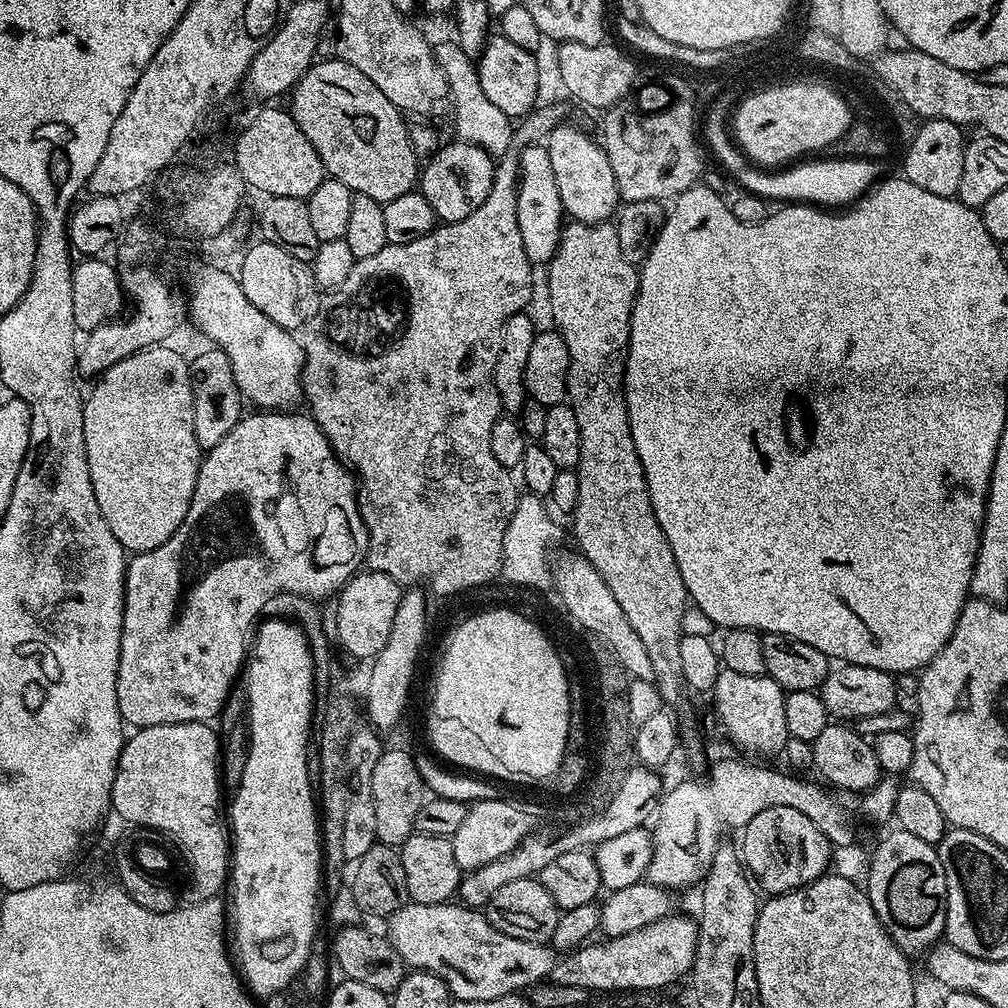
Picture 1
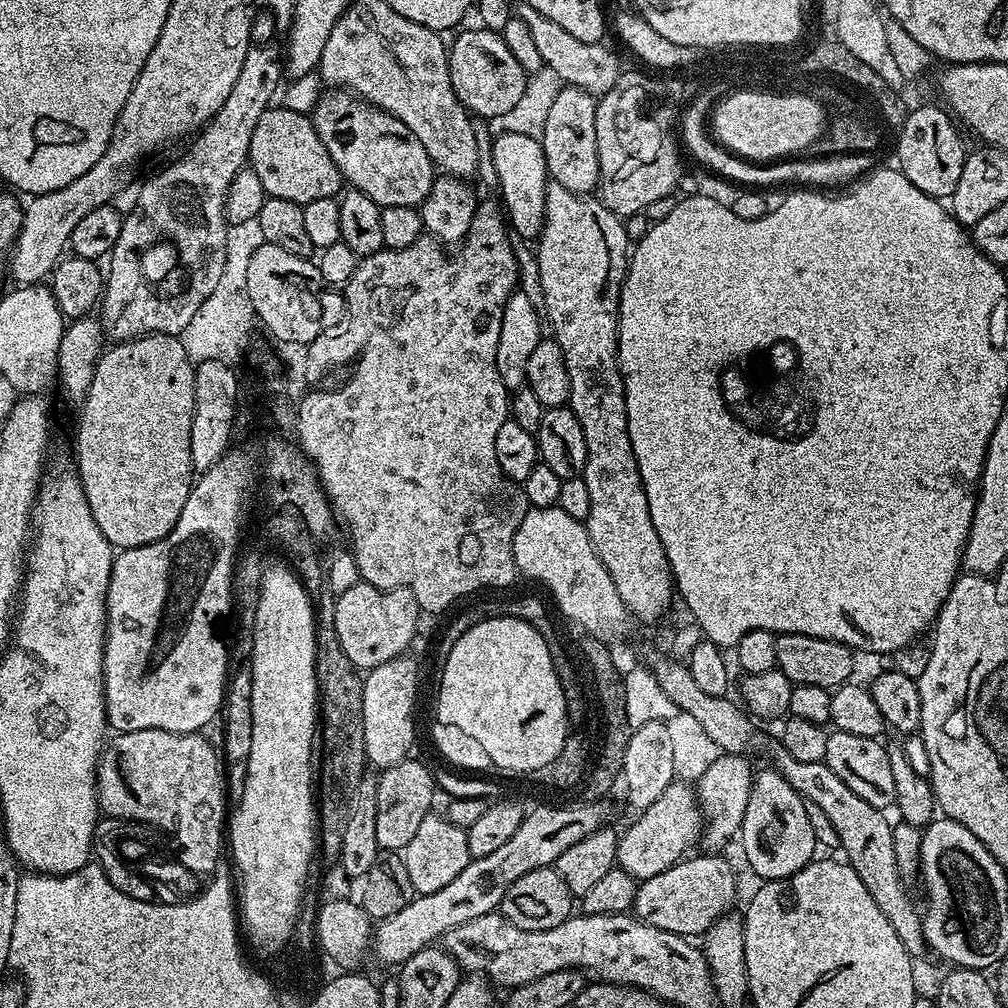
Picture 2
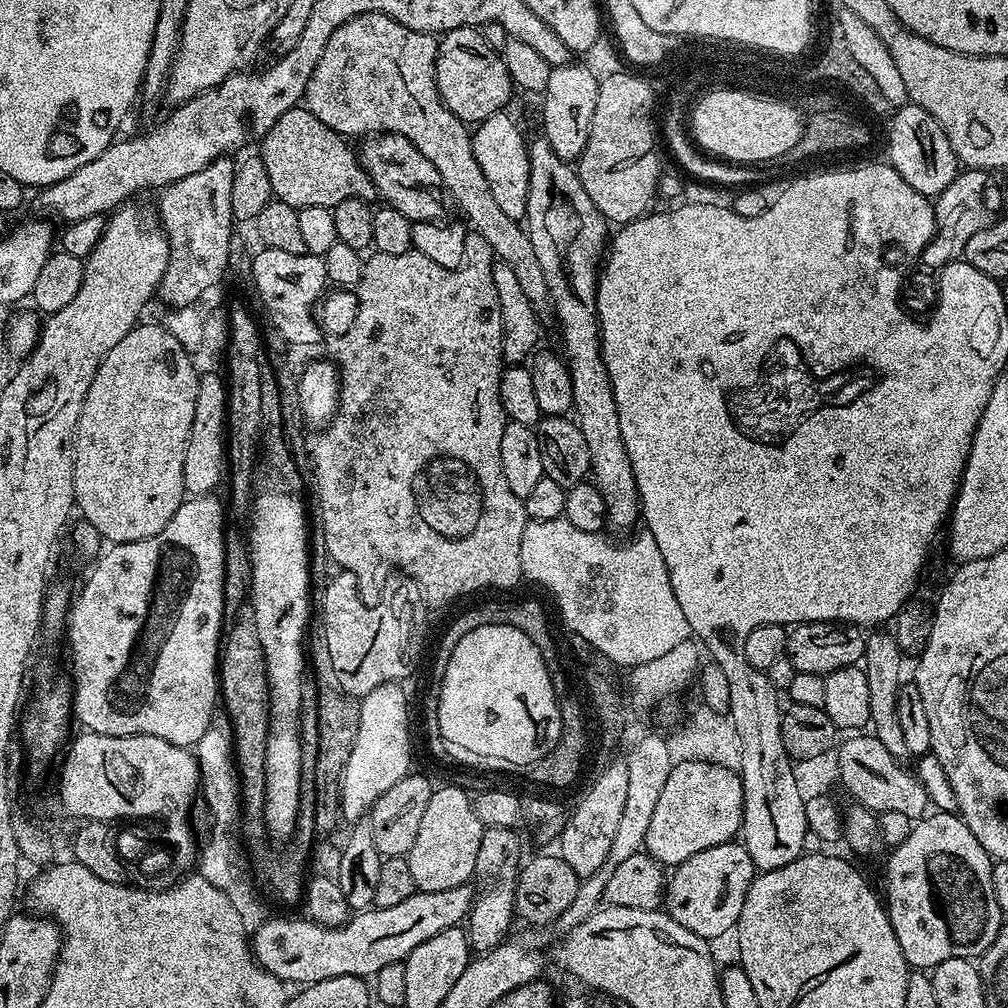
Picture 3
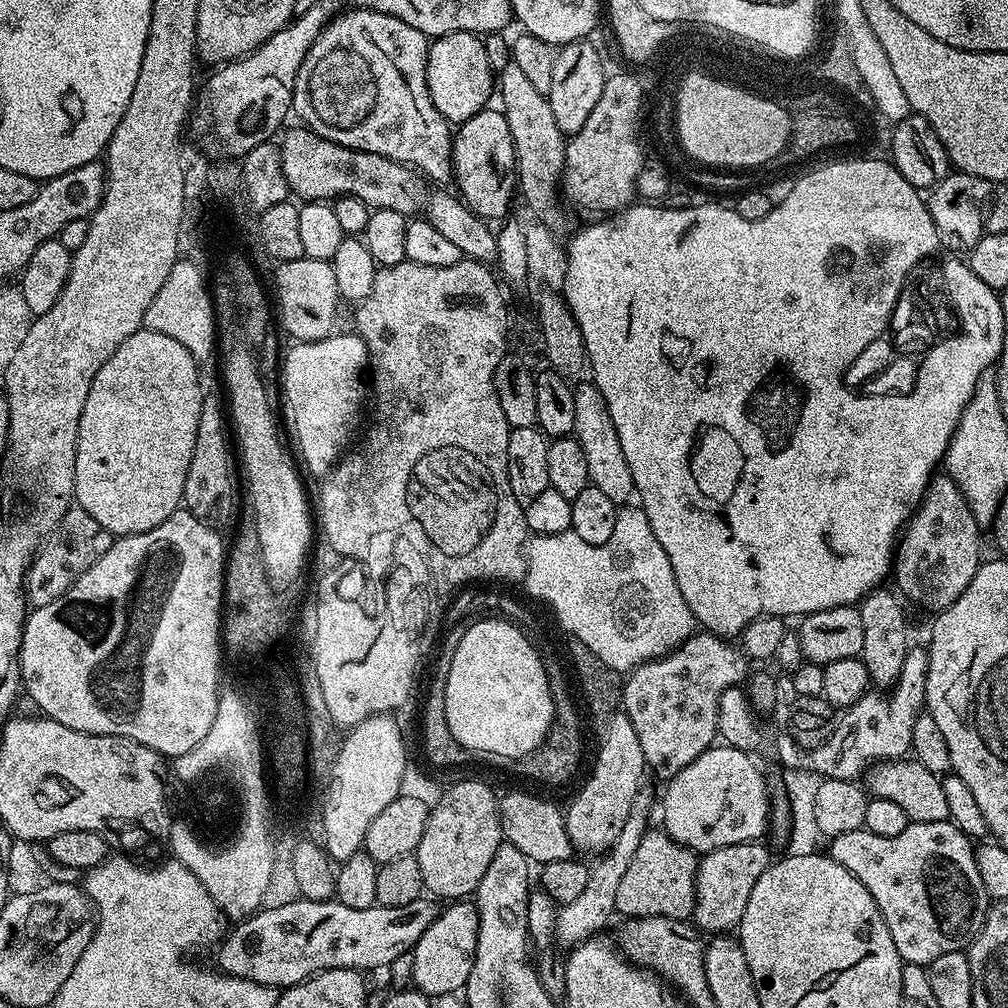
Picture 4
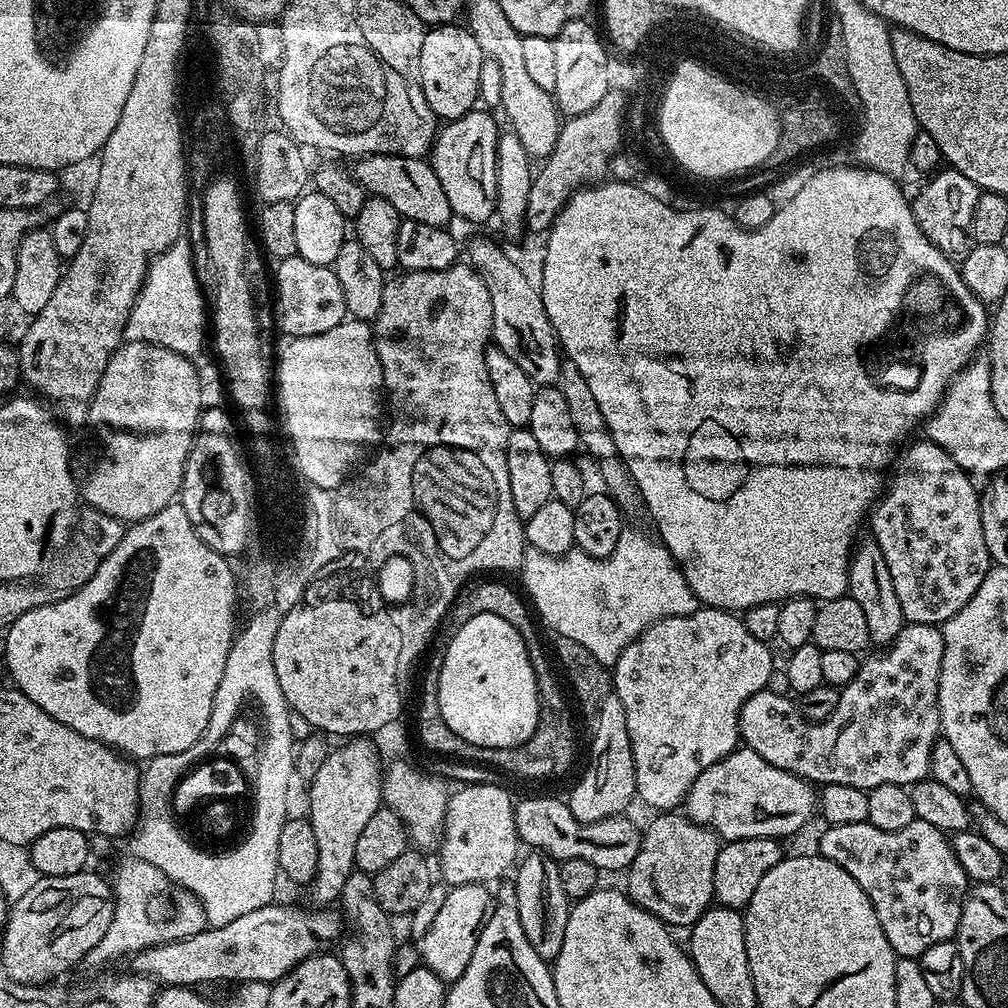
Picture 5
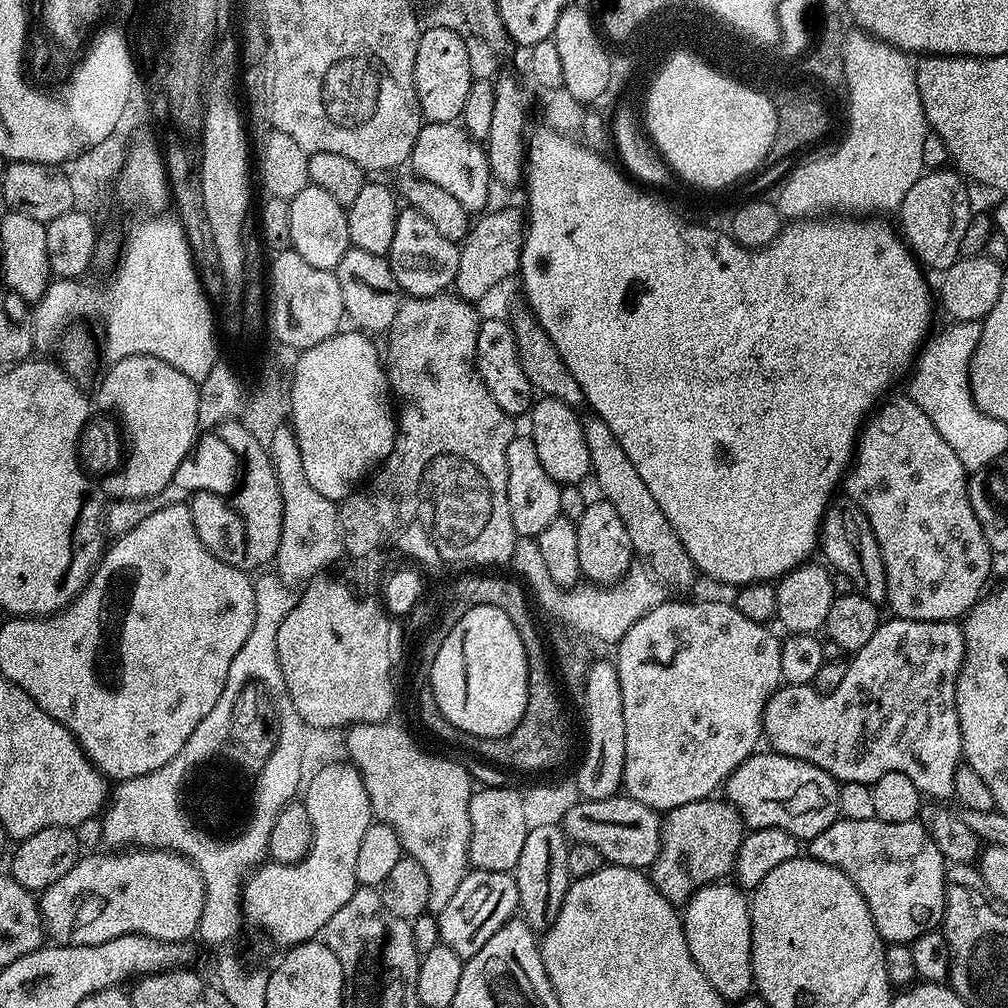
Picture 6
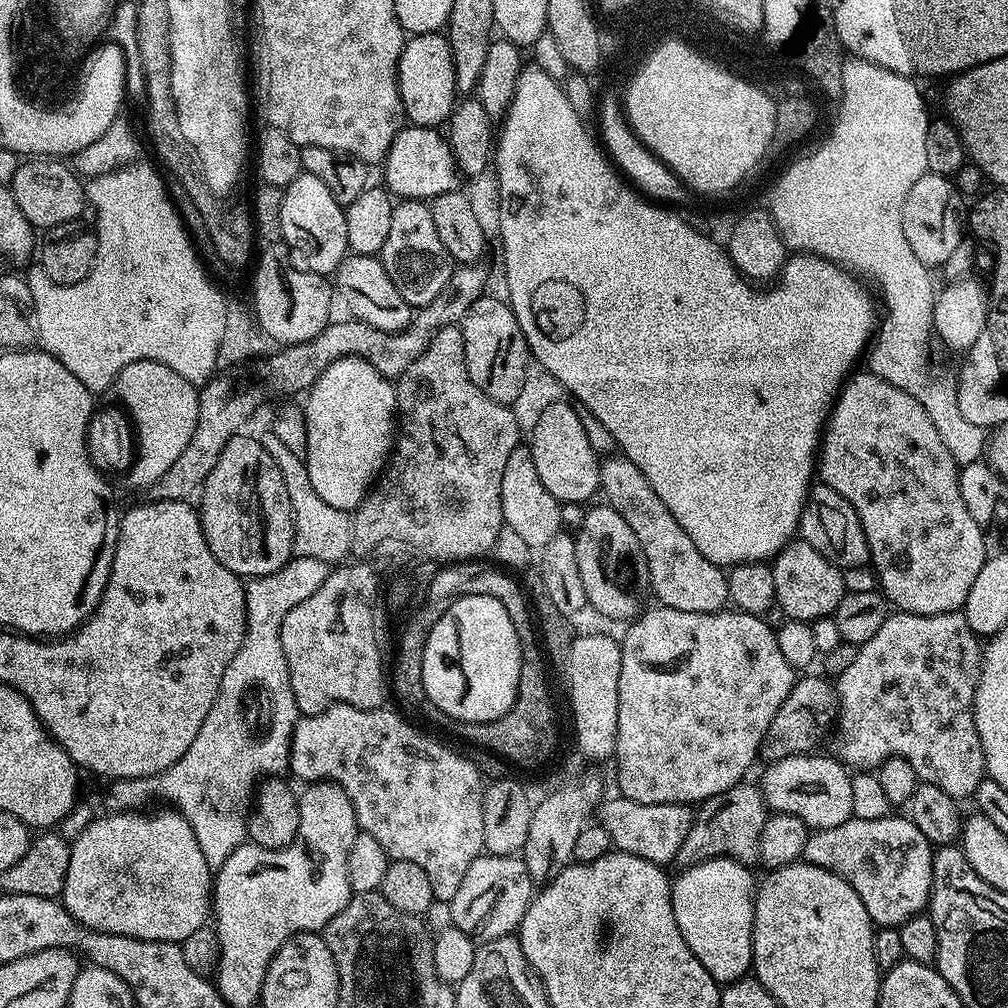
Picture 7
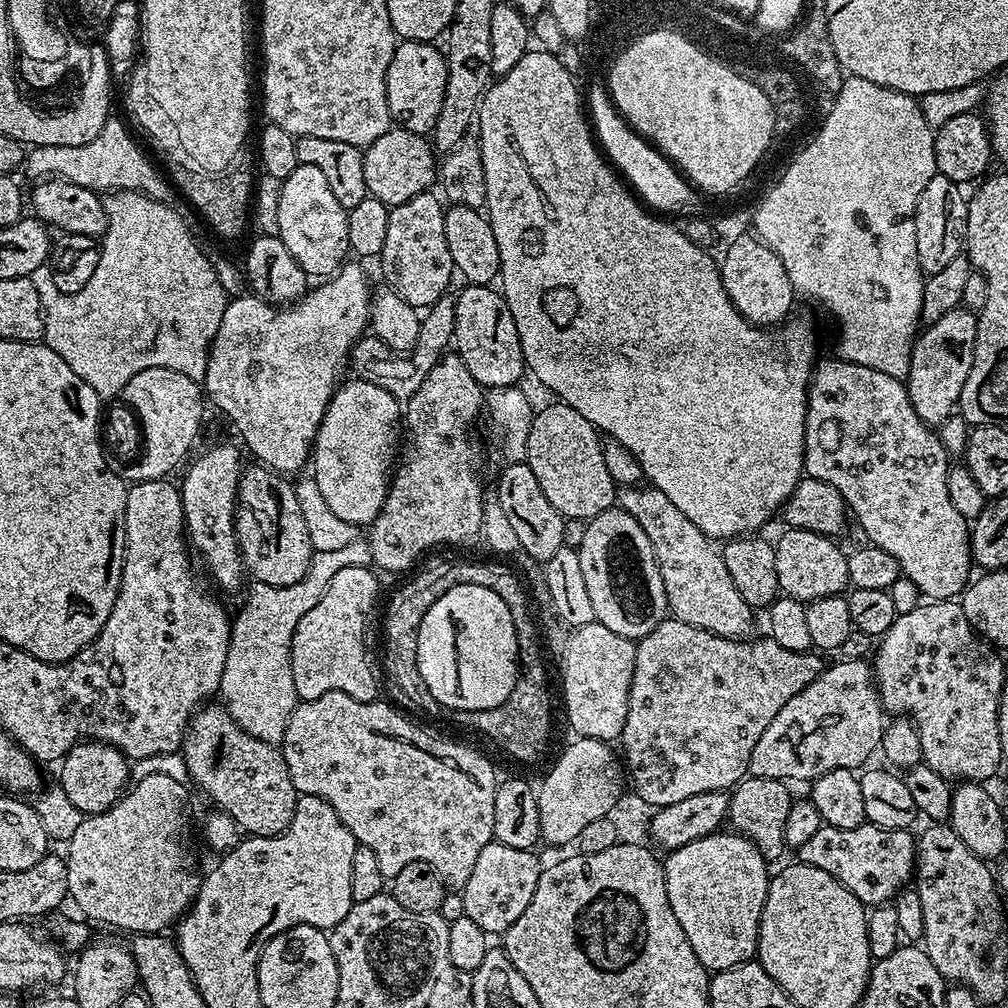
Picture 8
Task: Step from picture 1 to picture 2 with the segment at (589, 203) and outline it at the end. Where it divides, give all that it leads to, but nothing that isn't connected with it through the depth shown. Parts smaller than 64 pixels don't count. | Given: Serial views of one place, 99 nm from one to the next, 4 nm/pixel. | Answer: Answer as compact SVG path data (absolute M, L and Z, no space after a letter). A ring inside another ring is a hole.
M561 87L560 93L551 103L545 134L540 140L540 145L544 147L549 177L571 192L595 193L600 182L598 142L594 134L596 102L597 97L584 89Z

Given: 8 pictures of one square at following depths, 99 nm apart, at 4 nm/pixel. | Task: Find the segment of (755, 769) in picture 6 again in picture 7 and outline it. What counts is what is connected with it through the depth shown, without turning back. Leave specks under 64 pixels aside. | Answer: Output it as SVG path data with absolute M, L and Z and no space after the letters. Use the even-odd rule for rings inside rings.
M793 754L773 760L764 772L764 802L773 813L794 814L810 830L842 826L853 819L853 773L835 755Z

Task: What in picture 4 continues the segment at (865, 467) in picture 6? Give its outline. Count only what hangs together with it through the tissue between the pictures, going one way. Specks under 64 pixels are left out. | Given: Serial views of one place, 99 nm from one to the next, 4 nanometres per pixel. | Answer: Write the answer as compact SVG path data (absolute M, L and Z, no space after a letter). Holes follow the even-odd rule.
M937 474L928 483L928 489L920 500L920 505L904 525L897 541L894 553L894 580L896 576L895 591L909 605L917 604L925 608L931 614L939 614L948 608L970 586L970 578L980 568L982 555L980 556L980 532L982 526L977 523L962 490L953 482L947 474Z

